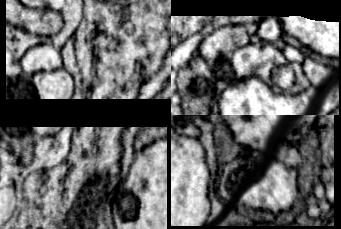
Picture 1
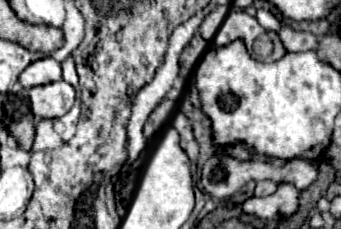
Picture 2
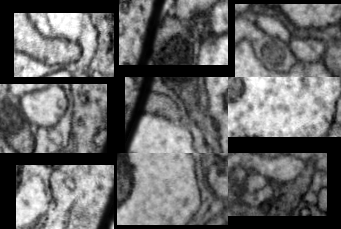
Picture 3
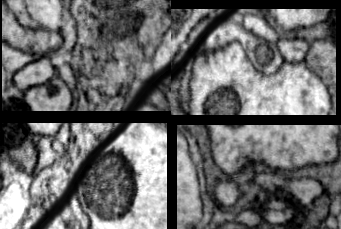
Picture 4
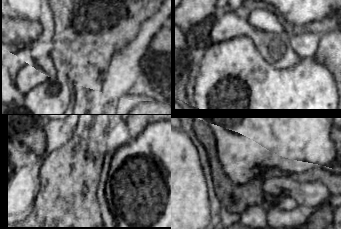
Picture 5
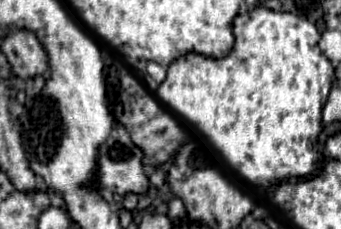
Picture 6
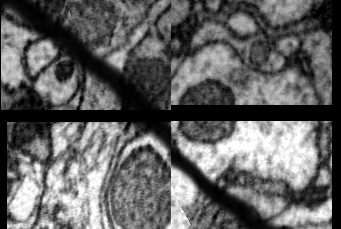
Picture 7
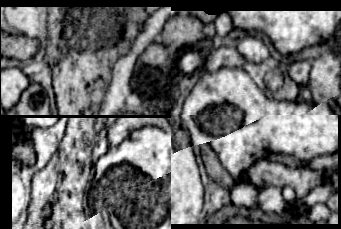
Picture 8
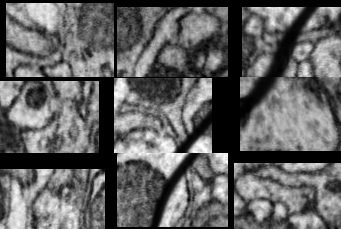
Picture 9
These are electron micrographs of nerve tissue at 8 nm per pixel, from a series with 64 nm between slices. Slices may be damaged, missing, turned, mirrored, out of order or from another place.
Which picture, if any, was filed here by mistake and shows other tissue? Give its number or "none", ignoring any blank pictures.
6

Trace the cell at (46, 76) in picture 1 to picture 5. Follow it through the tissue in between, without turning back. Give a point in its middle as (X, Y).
(48, 102)

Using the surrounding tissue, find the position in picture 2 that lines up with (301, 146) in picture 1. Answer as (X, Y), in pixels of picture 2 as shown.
(318, 165)

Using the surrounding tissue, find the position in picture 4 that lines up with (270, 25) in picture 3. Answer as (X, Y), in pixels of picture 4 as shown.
(259, 23)

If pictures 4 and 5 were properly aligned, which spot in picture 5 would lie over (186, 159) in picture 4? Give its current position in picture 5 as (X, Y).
(197, 163)

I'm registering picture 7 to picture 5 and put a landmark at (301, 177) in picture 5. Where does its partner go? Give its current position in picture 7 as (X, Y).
(266, 186)

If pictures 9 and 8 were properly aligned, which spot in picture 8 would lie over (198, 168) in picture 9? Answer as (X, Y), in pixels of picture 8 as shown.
(211, 169)

